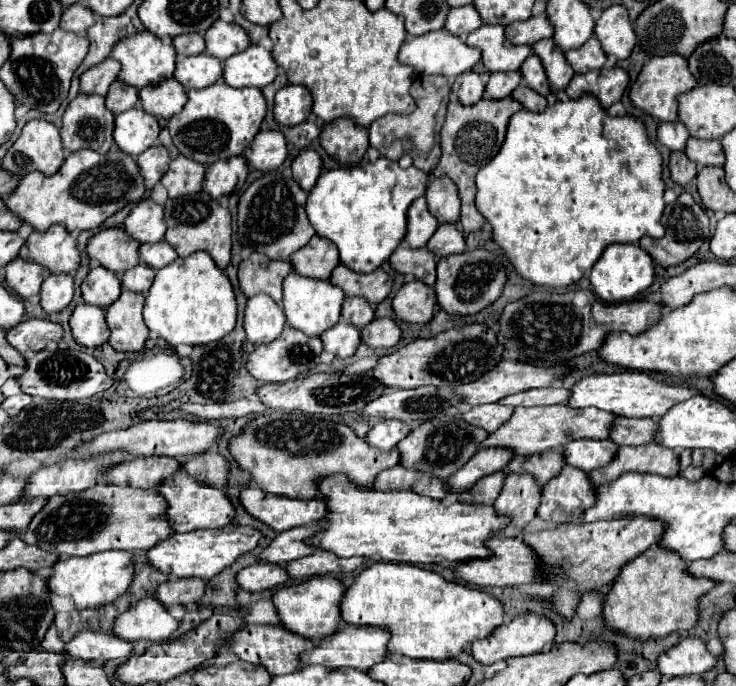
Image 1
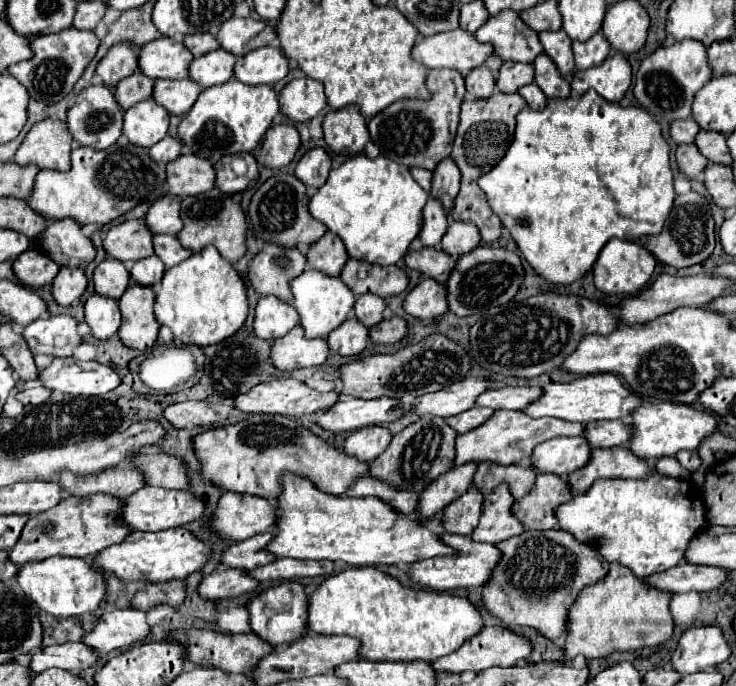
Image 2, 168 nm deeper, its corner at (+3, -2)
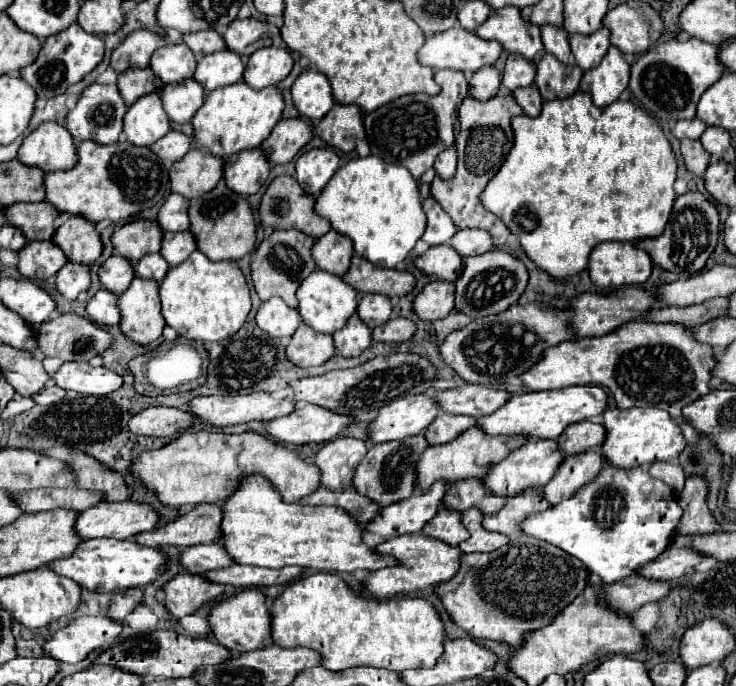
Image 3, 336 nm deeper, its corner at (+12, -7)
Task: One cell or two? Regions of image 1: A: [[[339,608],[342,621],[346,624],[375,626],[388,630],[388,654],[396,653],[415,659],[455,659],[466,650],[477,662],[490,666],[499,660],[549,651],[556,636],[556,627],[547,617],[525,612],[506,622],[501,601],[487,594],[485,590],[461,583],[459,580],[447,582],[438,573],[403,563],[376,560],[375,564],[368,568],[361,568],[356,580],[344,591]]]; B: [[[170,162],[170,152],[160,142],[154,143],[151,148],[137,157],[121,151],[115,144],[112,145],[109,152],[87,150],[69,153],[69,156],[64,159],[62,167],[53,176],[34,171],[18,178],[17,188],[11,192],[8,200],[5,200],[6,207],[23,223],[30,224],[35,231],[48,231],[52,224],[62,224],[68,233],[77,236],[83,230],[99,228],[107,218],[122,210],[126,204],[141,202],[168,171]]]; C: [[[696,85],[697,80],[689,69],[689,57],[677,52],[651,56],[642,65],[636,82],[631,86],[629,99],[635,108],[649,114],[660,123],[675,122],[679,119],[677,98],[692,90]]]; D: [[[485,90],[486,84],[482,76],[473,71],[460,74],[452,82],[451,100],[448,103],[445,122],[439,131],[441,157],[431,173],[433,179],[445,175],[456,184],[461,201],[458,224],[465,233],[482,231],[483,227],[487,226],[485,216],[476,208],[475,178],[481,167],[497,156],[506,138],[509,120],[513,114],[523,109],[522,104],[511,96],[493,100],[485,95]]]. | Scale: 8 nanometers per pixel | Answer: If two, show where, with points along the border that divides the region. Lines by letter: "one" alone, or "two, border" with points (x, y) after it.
A: two, border (505, 622), (500, 623), (485, 636), (477, 639), (468, 650)
B: two, border (137, 157), (136, 163), (143, 177), (144, 187), (148, 192)
C: one
D: two, border (452, 94), (464, 104), (474, 103), (485, 96)

